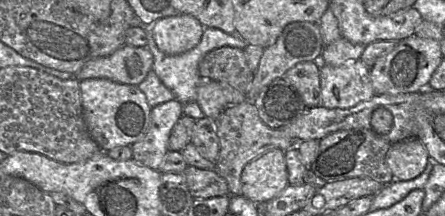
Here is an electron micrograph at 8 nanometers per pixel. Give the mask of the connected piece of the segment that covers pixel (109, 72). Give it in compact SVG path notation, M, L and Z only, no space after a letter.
M124 45L109 56L92 59L74 73L79 81L105 78L122 84L139 85L152 70L154 56L147 47Z

